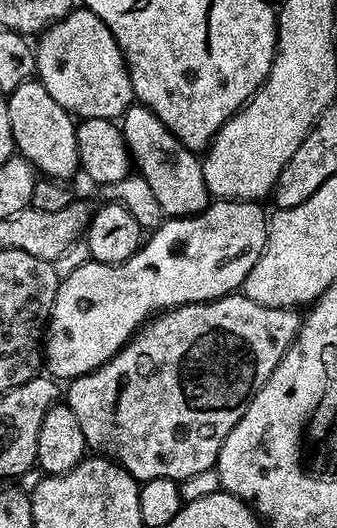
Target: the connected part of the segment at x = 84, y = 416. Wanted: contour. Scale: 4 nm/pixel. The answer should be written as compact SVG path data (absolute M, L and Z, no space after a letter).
M242 293L223 295L220 299L212 299L208 303L187 303L181 307L173 307L171 311L159 312L155 317L141 326L140 330L128 340L116 356L106 361L98 369L85 375L79 375L71 380L66 387L66 406L72 410L74 417L78 417L78 425L82 425L82 437L93 452L107 457L133 475L138 481L166 477L183 481L189 479L194 473L211 471L216 465L216 454L222 449L224 439L238 425L238 421L246 413L250 401L262 389L274 369L280 364L280 358L288 352L288 347L295 341L300 331L302 315L299 310L290 307L267 307L250 301Z

